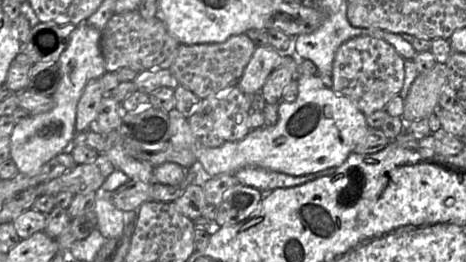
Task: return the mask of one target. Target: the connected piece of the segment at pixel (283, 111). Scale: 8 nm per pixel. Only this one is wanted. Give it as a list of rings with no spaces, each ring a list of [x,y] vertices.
[[[299,62],[296,80],[298,96],[294,102],[279,103],[278,122],[273,127],[251,130],[243,139],[220,147],[207,147],[194,137],[187,119],[174,108],[168,112],[169,143],[194,154],[201,178],[235,174],[245,167],[262,167],[292,176],[338,168],[367,134],[366,115],[347,97],[326,88],[319,76],[299,73]]]

